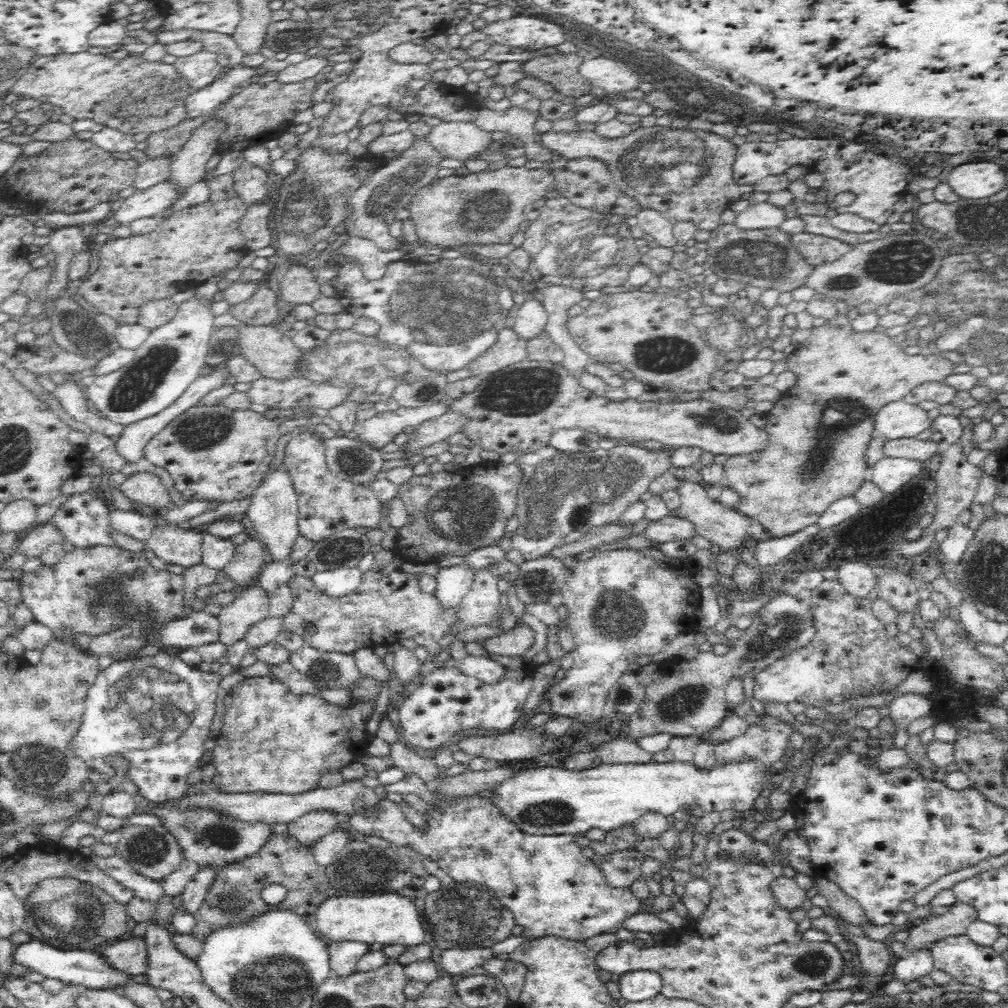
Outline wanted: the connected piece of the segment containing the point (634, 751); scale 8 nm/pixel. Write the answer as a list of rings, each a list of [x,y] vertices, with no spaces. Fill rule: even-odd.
[[[620,737],[600,745],[593,751],[598,753],[602,764],[649,764],[653,754],[643,750],[636,741]]]

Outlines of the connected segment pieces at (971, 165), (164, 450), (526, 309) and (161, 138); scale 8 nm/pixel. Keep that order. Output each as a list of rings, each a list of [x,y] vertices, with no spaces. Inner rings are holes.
[[[972,161],[953,167],[946,182],[966,199],[988,198],[1006,185],[1005,169],[992,161]]]
[[[222,403],[219,405],[194,405],[169,422],[155,434],[143,448],[142,456],[160,468],[167,470],[174,482],[174,488],[188,500],[232,502],[251,497],[260,486],[274,458],[278,438],[279,419],[268,419],[263,413],[246,410],[232,410]]]
[[[526,298],[524,304],[512,312],[515,318],[513,329],[524,340],[532,340],[545,330],[547,313],[544,306],[534,298]]]
[[[184,119],[184,122],[180,122],[170,130],[150,133],[144,150],[147,159],[158,158],[158,156],[170,156],[172,159],[192,136],[192,132],[194,132],[194,120]]]

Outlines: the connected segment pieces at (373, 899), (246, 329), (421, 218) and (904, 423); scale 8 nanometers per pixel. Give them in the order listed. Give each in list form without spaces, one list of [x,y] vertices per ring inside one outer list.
[[[334,894],[324,899],[315,910],[316,928],[329,942],[354,941],[368,944],[403,944],[418,946],[424,943],[424,929],[416,906],[400,894],[360,894],[360,897]]]
[[[272,324],[265,326],[240,326],[237,344],[250,364],[264,378],[288,380],[296,377],[297,360],[302,351],[293,340],[280,333]]]
[[[500,166],[496,174],[480,171],[467,175],[451,175],[438,178],[429,182],[428,186],[421,188],[408,203],[409,219],[414,222],[416,234],[421,243],[426,246],[435,246],[442,249],[441,258],[456,258],[456,254],[462,254],[462,250],[453,250],[460,246],[472,246],[472,244],[509,244],[523,221],[526,221],[528,210],[538,206],[547,192],[554,189],[553,171],[548,171],[545,166],[541,169],[523,167]]]
[[[900,399],[875,413],[874,428],[888,440],[912,438],[929,428],[932,421],[919,405]]]

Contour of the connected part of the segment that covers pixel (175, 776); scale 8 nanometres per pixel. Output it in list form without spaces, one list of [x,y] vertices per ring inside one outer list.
[[[161,648],[159,653],[152,656],[143,657],[127,657],[120,658],[115,657],[115,661],[112,662],[106,669],[99,671],[96,680],[93,685],[88,689],[85,698],[85,710],[83,713],[82,724],[76,736],[72,738],[70,742],[70,751],[80,758],[89,767],[89,770],[96,771],[96,773],[102,773],[104,775],[112,777],[115,774],[115,769],[109,766],[105,760],[108,755],[120,754],[122,757],[128,759],[128,772],[126,776],[129,781],[134,783],[138,787],[138,791],[142,797],[150,803],[161,803],[168,799],[180,799],[186,792],[187,777],[188,775],[199,768],[198,761],[204,754],[204,742],[211,737],[210,726],[212,726],[212,720],[215,716],[216,698],[218,698],[218,685],[222,680],[222,676],[219,674],[212,674],[206,671],[204,667],[189,666],[188,662],[182,661],[178,656],[170,656],[166,648]]]

